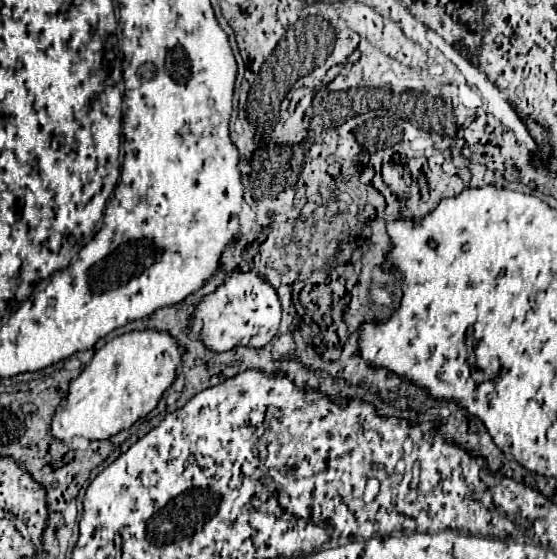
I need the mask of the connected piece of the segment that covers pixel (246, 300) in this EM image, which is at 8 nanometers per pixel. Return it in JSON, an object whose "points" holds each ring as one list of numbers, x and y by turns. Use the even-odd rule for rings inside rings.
{"points":[[253,270,229,272,223,284,217,286,215,292,207,294,197,304,191,316,191,320,203,322,197,340,217,353,232,349,233,346,239,346,239,342,240,345,247,344,253,348,263,348,277,334,279,318,281,318,281,304,277,298,277,290,265,280,265,276],[215,304,219,308,213,308]]}

